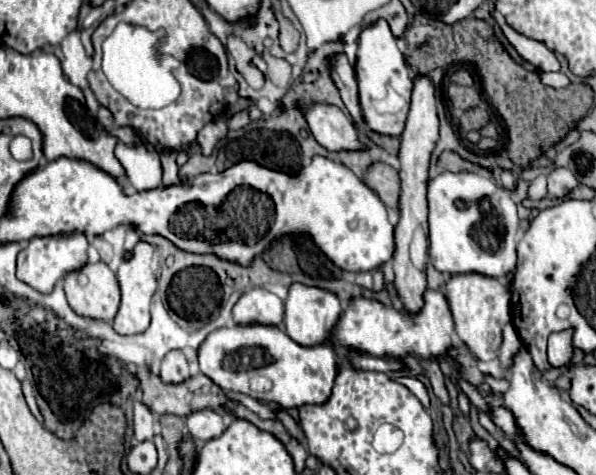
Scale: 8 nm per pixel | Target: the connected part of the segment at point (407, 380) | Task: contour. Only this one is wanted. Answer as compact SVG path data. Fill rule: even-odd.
M395 375L395 381L399 381L399 383L403 383L421 403L423 403L423 407L425 409L429 409L429 405L431 405L431 399L429 399L429 391L427 391L427 387L425 387L425 383L419 379L419 377L409 377L409 375Z

